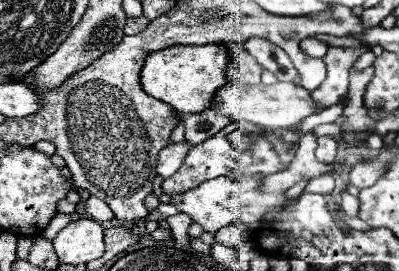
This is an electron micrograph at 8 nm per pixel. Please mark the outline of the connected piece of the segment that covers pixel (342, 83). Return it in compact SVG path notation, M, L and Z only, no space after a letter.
M358 39L360 47L330 47L328 55L324 59L328 77L322 83L318 91L312 93L314 101L320 101L320 105L330 107L338 103L338 97L348 91L348 69L350 65L366 51L370 51L370 45L364 39Z

